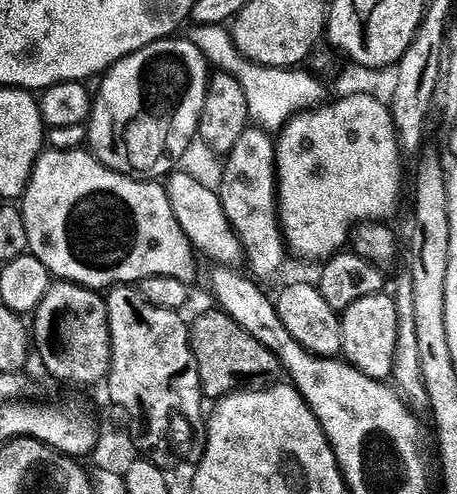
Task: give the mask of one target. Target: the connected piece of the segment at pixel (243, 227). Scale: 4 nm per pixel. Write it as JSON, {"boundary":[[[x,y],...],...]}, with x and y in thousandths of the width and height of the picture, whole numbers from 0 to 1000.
{"boundary":[[[578,261],[536,265],[514,302],[501,310],[497,328],[501,340],[479,377],[479,393],[501,453],[516,468],[525,498],[536,498],[543,547],[565,567],[597,565],[621,545],[628,510],[626,482],[611,449],[606,289],[600,275]]]}

